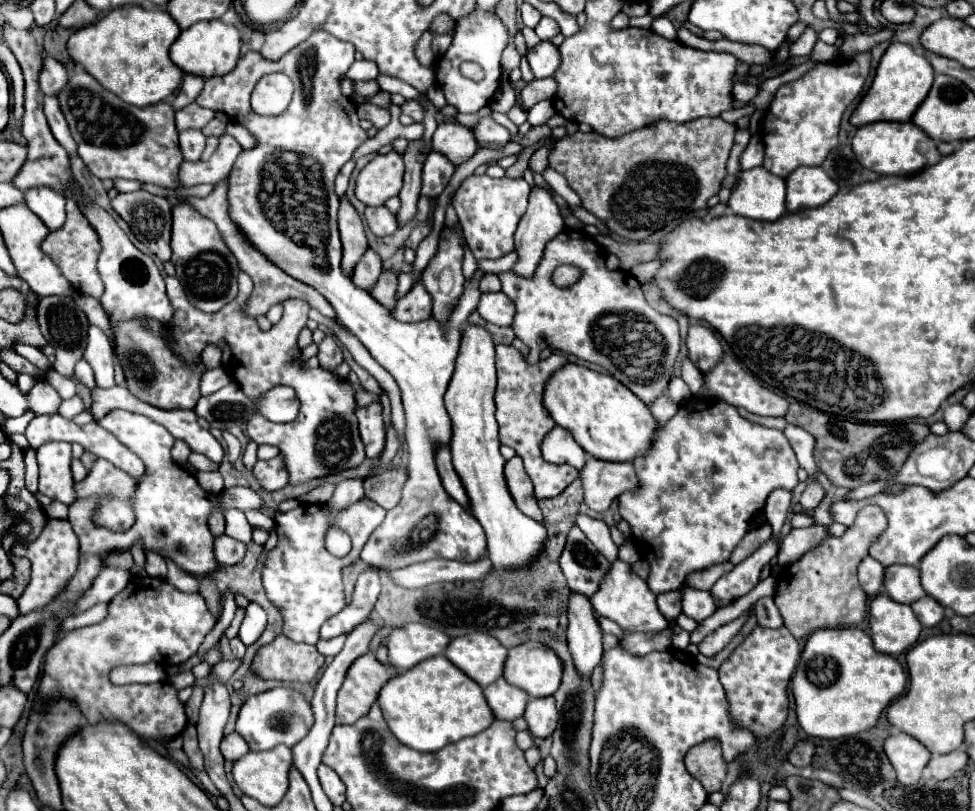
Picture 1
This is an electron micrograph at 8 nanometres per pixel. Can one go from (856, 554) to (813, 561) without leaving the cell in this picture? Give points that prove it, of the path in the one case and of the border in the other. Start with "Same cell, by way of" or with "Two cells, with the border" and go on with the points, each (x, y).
Same cell, by way of (835, 564)

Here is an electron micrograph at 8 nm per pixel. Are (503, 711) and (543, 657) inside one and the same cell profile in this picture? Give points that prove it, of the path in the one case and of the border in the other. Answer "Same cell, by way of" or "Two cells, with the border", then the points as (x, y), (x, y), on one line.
Two cells, with the border (503, 677), (510, 686), (515, 686), (527, 692), (531, 698)

